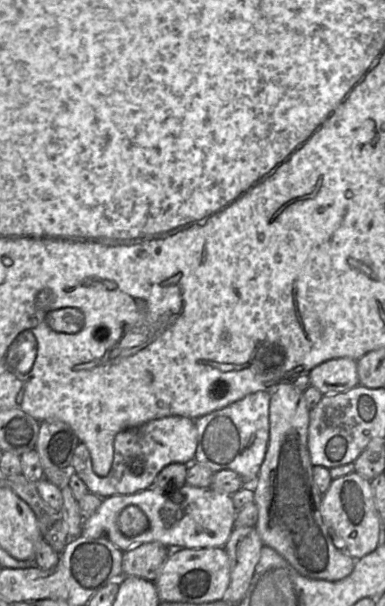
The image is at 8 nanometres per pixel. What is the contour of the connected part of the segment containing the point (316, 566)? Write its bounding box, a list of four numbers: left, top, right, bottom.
[245,382,356,582]

